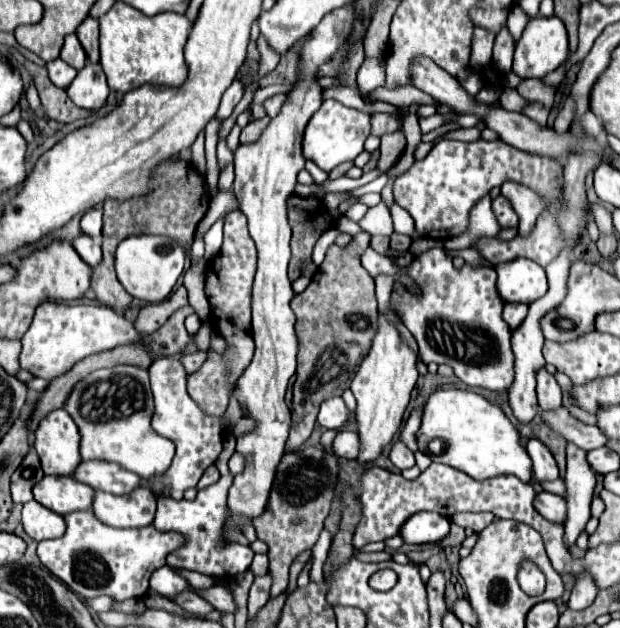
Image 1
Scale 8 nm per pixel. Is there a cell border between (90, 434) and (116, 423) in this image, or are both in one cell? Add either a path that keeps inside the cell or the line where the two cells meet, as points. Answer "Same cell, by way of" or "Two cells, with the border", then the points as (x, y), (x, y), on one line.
Same cell, by way of (103, 431)

